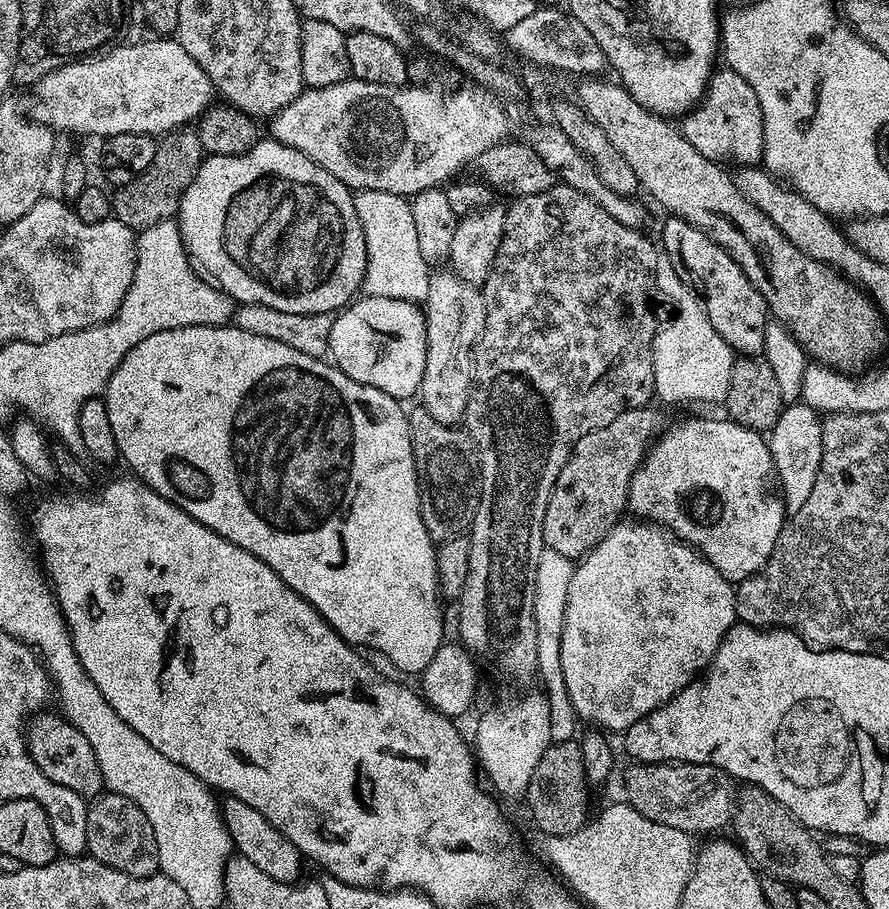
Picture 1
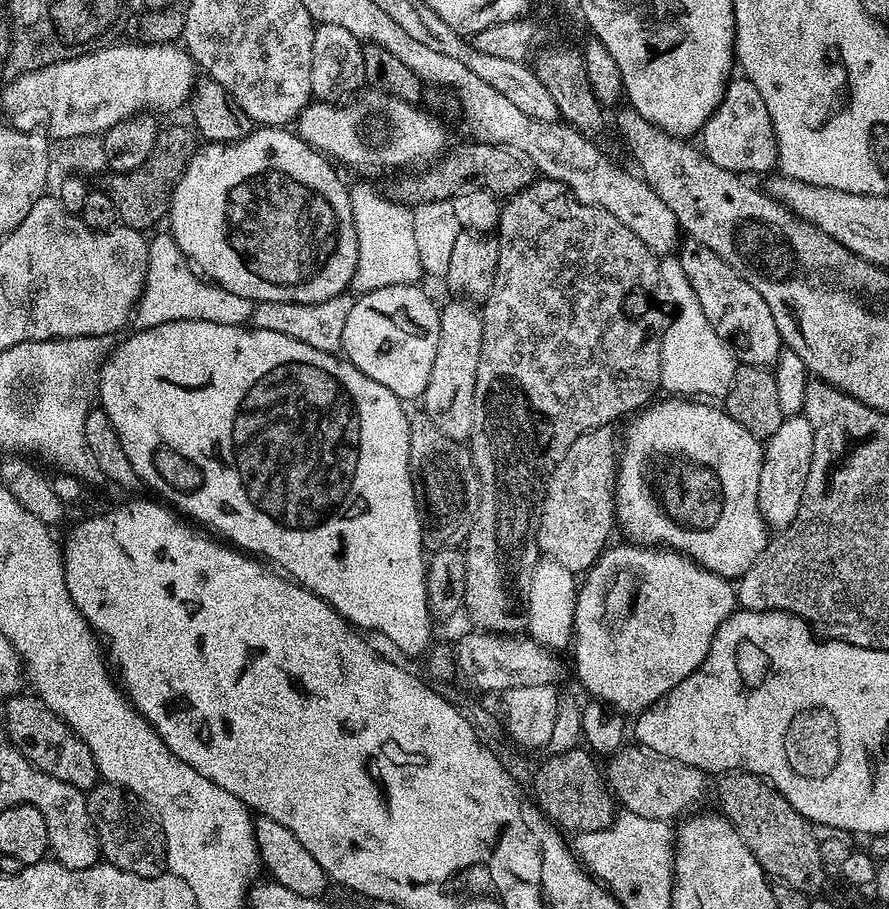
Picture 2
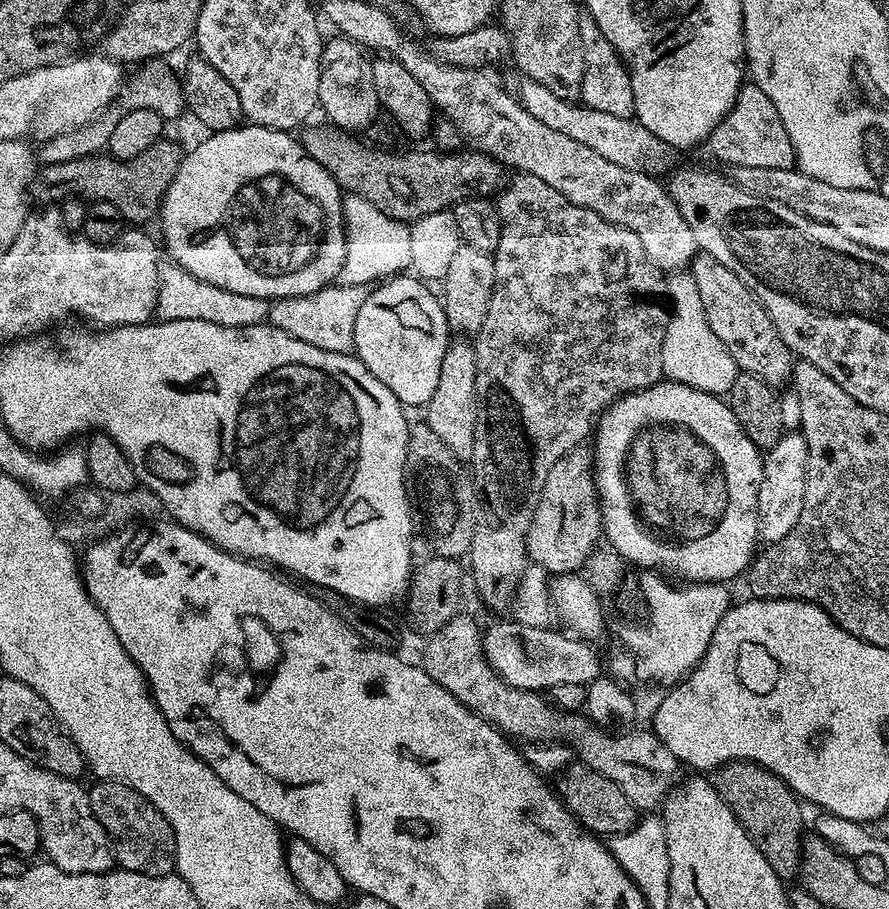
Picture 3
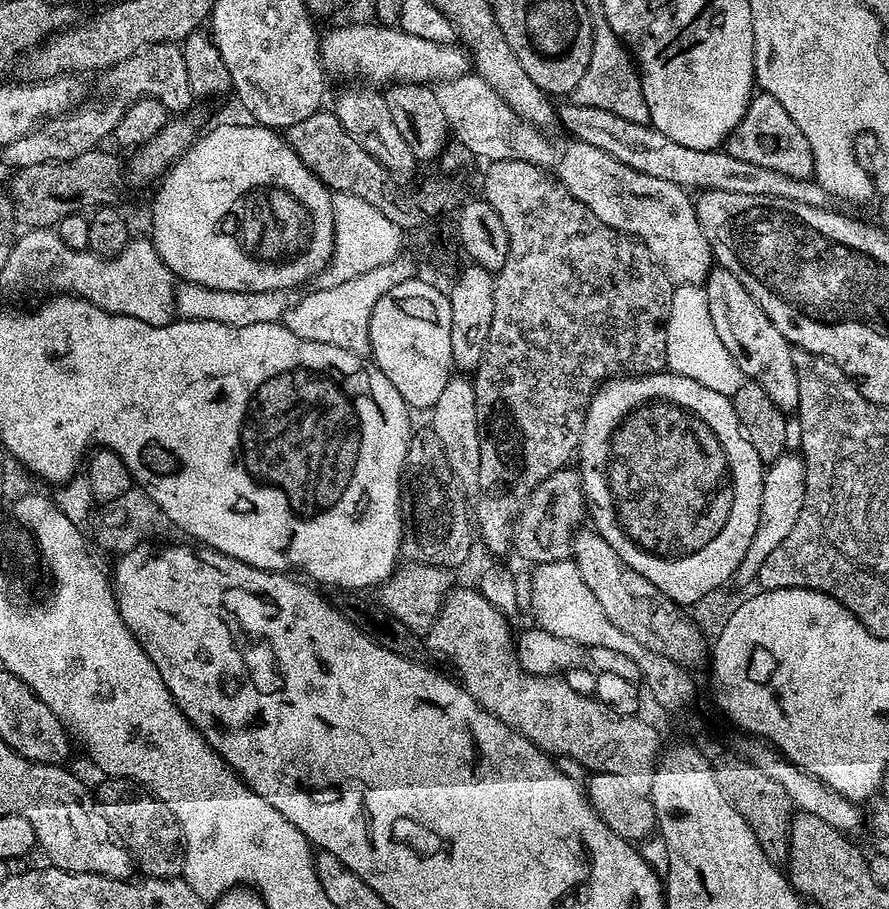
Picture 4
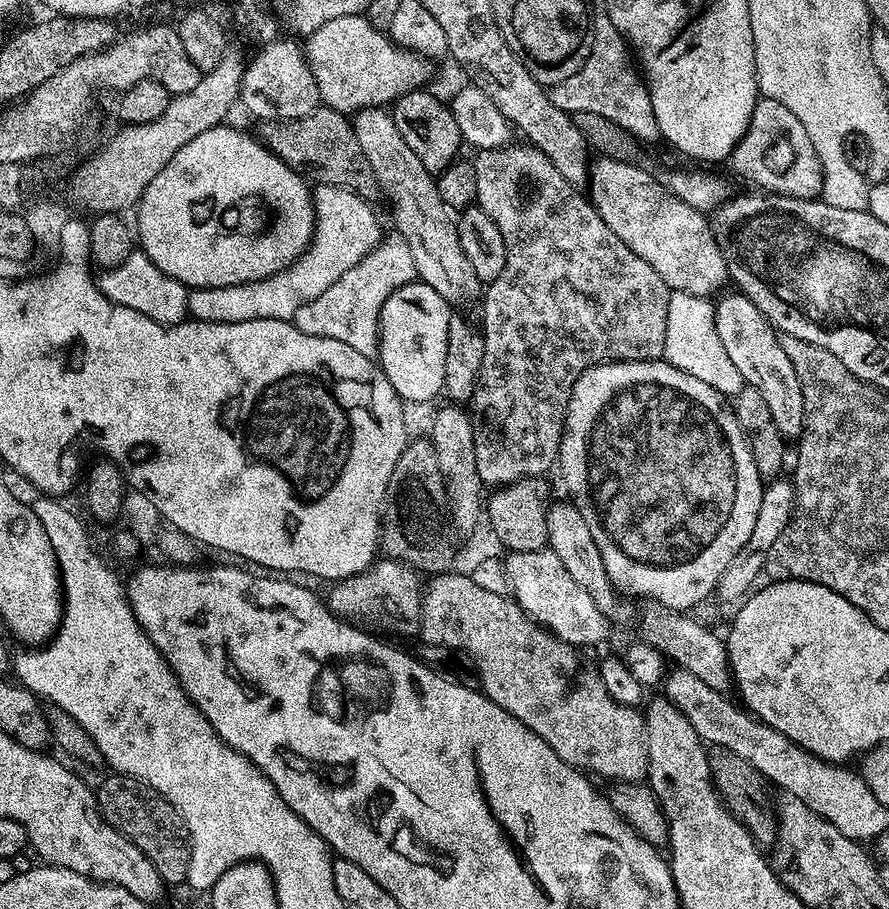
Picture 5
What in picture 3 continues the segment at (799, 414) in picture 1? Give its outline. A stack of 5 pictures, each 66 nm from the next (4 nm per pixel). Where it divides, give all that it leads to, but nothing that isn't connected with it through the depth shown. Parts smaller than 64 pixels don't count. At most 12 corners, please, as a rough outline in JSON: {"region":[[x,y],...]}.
{"region":[[789,431],[763,453],[756,535],[776,544],[806,498],[806,438]]}

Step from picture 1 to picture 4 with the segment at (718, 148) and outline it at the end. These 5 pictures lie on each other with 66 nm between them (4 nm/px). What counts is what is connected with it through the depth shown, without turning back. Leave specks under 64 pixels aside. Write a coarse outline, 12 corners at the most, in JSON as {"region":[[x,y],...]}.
{"region":[[753,95],[726,150],[790,178],[813,175],[810,144],[782,102]]}

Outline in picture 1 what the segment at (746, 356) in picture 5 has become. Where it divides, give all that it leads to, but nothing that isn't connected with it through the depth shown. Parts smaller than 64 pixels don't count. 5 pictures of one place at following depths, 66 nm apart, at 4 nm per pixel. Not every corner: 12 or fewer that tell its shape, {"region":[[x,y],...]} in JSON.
{"region":[[681,216],[660,228],[710,326],[759,357],[763,294],[718,242]]}

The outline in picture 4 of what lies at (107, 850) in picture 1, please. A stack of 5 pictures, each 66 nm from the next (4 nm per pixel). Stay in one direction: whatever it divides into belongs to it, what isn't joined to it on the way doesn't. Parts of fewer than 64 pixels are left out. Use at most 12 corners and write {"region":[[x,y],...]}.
{"region":[[133,780],[94,799],[145,877],[184,870],[180,824]]}

